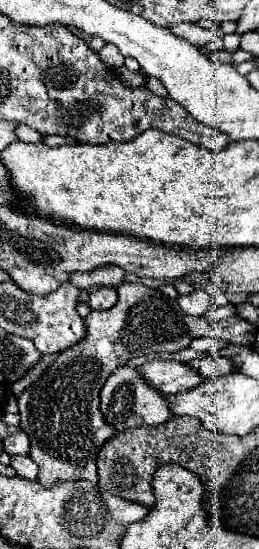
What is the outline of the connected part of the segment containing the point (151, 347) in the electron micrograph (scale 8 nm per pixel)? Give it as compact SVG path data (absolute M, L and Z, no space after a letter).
M125 282L117 288L117 292L119 292L119 300L111 310L103 310L103 312L93 310L85 318L87 336L79 344L61 352L57 356L57 360L49 366L49 370L39 378L39 382L29 386L19 396L21 430L31 440L29 456L39 466L37 480L41 486L55 486L57 482L67 482L67 480L77 480L77 478L97 484L97 466L95 466L97 454L99 454L103 442L107 438L115 436L115 430L111 430L111 426L103 420L103 414L99 410L99 392L101 392L107 376L115 368L119 368L125 360L135 358L135 356L143 356L143 354L147 356L147 354L157 354L157 352L179 352L179 350L187 348L193 338L201 338L201 336L217 338L219 336L217 328L215 328L217 324L211 324L207 320L207 316L195 318L191 314L183 314L177 300L167 298L157 288L149 288L139 282L135 282L135 284Z

